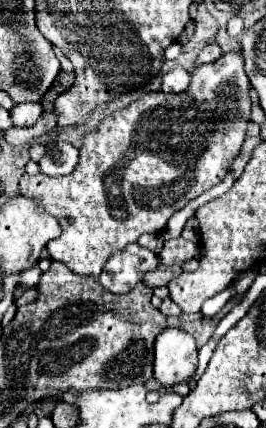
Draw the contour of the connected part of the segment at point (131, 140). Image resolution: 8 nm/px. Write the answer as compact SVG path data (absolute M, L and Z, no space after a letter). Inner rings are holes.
M234 52L224 54L216 62L192 70L192 82L186 92L148 92L130 102L128 108L102 118L94 132L84 134L78 166L68 176L50 178L46 174L24 174L20 178L20 194L38 198L62 226L62 236L50 240L46 246L52 260L64 262L74 274L100 276L110 254L122 250L130 242L138 242L138 238L146 232L160 234L178 210L222 182L246 138L248 120L244 120L242 110L250 110L248 90L250 80L244 72L242 56ZM222 88L242 88L242 94L234 92L226 96ZM226 102L232 102L230 110L224 106Z

